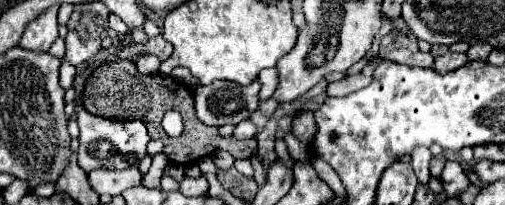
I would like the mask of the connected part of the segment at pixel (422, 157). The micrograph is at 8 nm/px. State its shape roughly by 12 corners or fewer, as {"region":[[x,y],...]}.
{"region":[[428,147],[410,151],[410,165],[422,185],[428,185]]}

